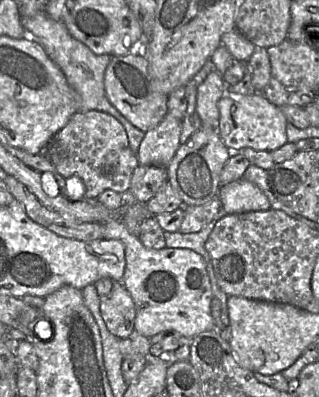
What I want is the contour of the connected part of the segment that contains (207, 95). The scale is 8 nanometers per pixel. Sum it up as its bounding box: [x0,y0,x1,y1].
[196,72,226,129]

